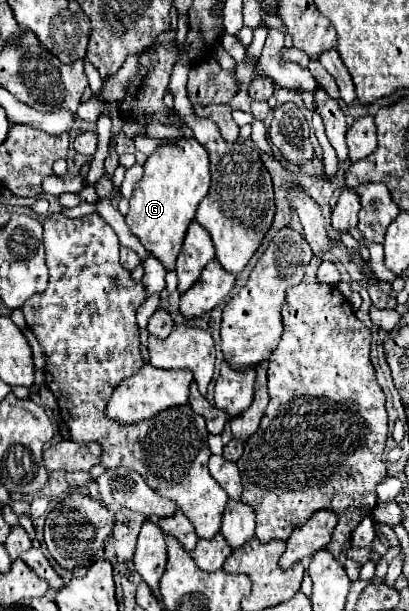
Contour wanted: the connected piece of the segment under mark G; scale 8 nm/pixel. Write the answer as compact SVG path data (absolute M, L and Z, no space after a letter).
M183 137L177 145L159 147L153 155L149 155L143 167L145 173L133 191L135 197L131 195L129 199L129 213L125 215L125 221L141 245L159 259L167 271L173 271L185 233L195 221L195 211L201 199L209 191L209 153L199 141Z

